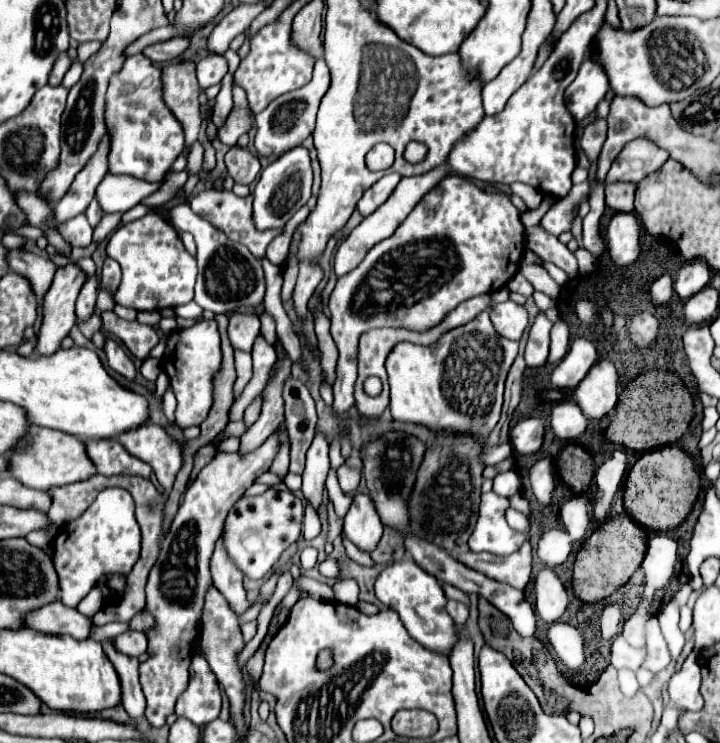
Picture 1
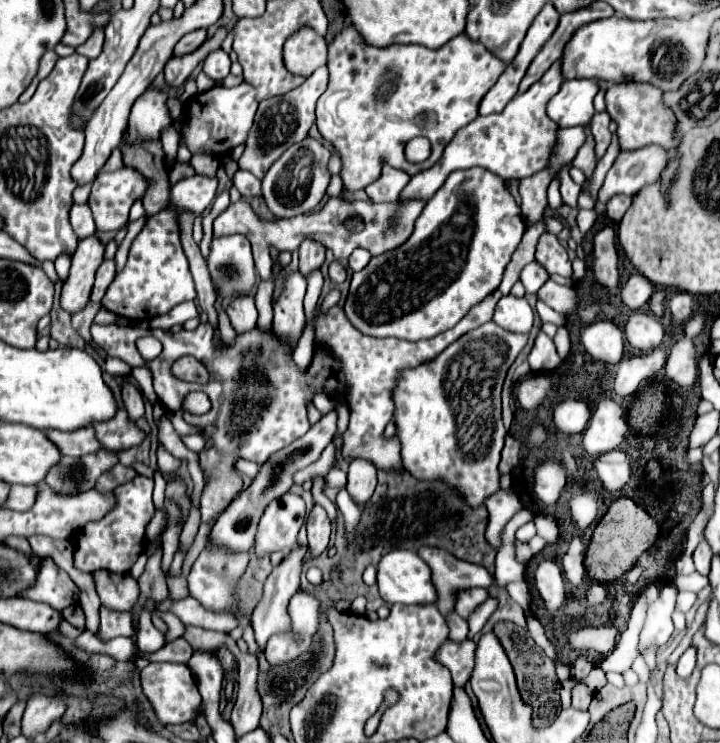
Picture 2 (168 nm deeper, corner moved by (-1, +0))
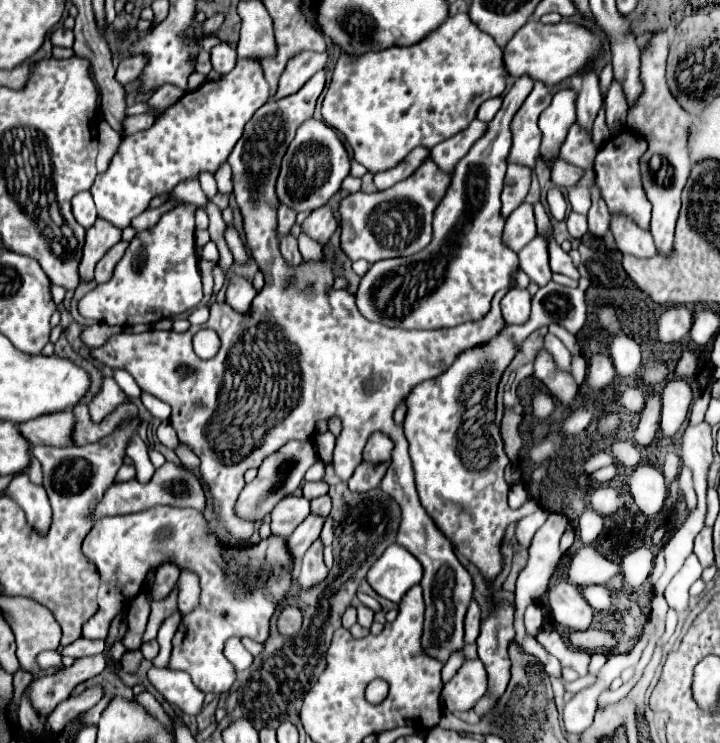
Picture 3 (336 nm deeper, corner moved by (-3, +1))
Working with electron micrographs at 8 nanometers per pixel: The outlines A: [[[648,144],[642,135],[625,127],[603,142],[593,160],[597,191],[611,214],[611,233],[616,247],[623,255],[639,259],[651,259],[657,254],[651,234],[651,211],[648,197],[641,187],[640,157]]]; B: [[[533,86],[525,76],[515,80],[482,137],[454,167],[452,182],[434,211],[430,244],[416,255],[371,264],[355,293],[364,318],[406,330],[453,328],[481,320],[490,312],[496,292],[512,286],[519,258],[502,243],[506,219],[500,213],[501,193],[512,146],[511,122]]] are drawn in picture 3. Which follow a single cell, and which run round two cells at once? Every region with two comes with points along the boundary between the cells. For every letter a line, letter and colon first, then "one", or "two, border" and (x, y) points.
A: two, border (611, 215), (624, 215), (639, 227), (650, 231)
B: one

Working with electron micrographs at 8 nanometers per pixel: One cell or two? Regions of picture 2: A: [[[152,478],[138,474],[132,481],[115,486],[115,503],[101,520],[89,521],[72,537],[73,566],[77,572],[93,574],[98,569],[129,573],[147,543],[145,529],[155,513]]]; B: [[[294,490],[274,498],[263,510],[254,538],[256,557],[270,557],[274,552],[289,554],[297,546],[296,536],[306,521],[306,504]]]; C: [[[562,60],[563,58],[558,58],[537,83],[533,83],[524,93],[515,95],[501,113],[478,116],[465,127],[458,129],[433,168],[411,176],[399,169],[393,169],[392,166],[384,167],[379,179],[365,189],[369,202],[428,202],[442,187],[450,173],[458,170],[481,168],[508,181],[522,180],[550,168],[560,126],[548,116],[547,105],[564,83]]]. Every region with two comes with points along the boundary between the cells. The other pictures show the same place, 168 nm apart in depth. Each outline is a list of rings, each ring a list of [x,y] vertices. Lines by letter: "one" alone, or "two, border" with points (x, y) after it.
A: one
B: one
C: two, border (411, 176), (399, 192), (398, 199)

